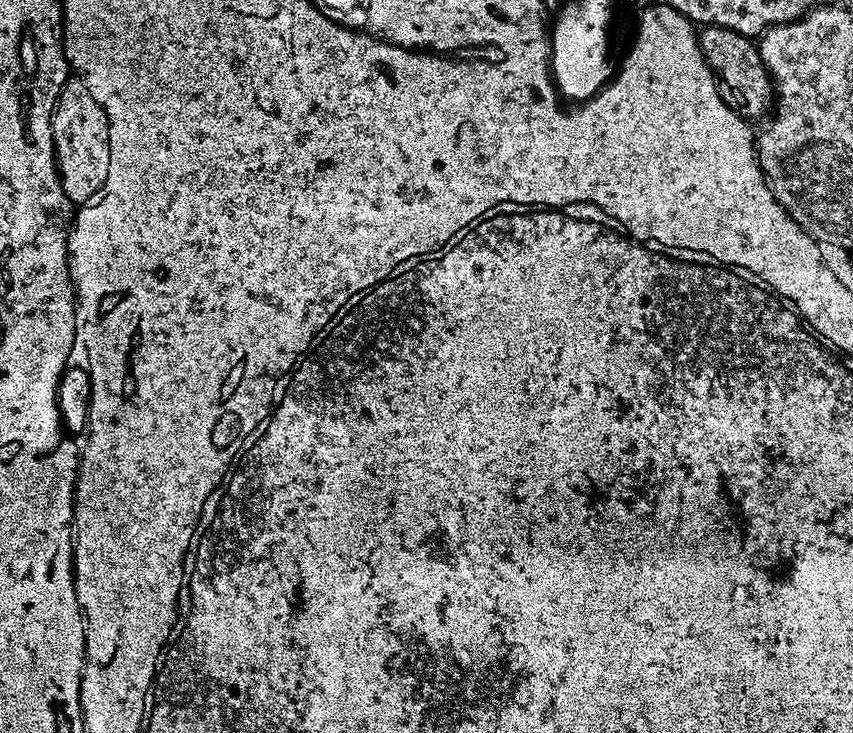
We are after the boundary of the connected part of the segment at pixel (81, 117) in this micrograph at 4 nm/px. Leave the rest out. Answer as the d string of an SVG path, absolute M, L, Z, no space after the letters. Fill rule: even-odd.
M73 79L67 90L60 92L56 110L52 114L52 145L56 151L56 170L66 198L76 208L88 206L95 197L101 197L110 185L108 162L108 128L106 112L92 100L90 92Z

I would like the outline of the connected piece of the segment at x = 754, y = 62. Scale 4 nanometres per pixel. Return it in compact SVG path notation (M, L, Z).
M704 26L699 29L700 49L721 89L720 97L726 106L749 122L759 116L767 117L774 104L774 80L762 62L759 47L749 37L734 30Z

